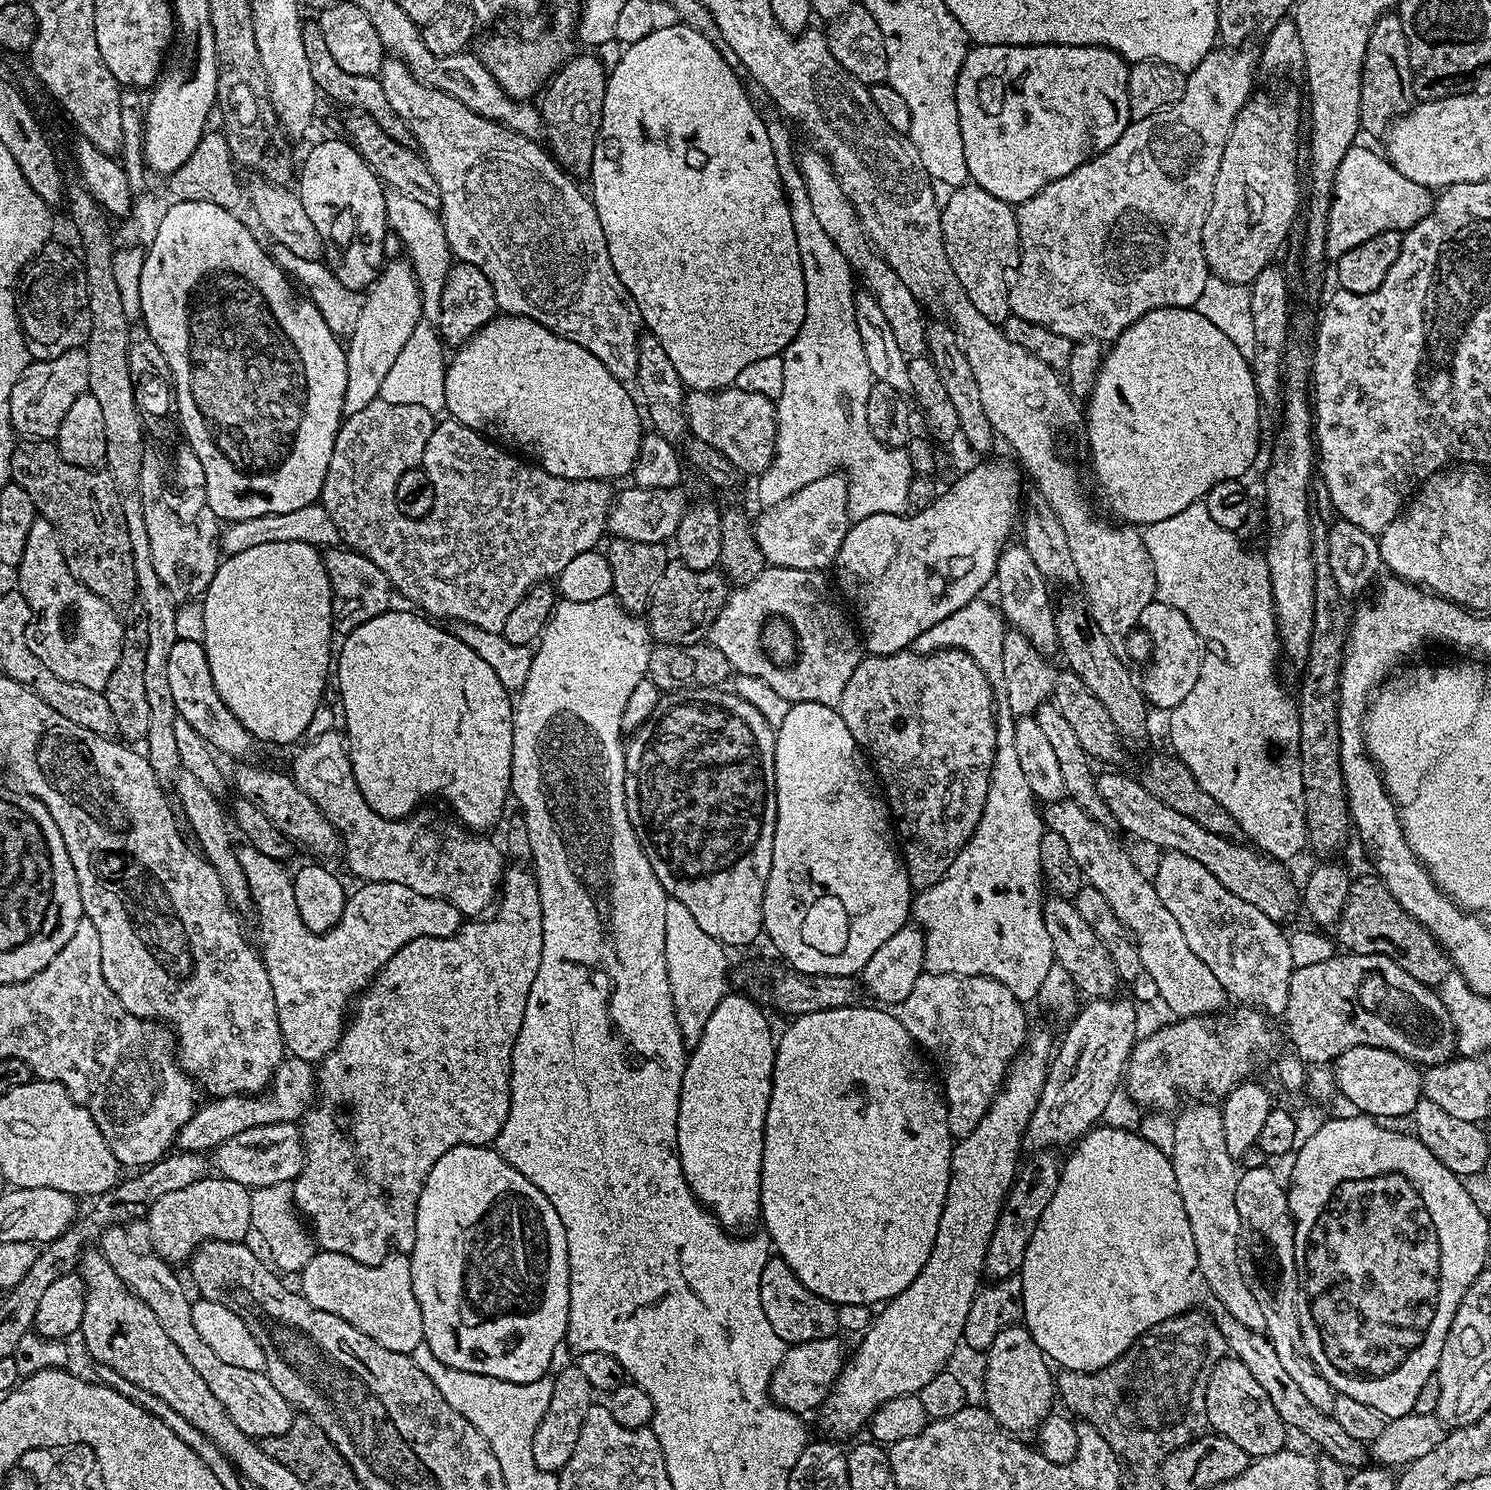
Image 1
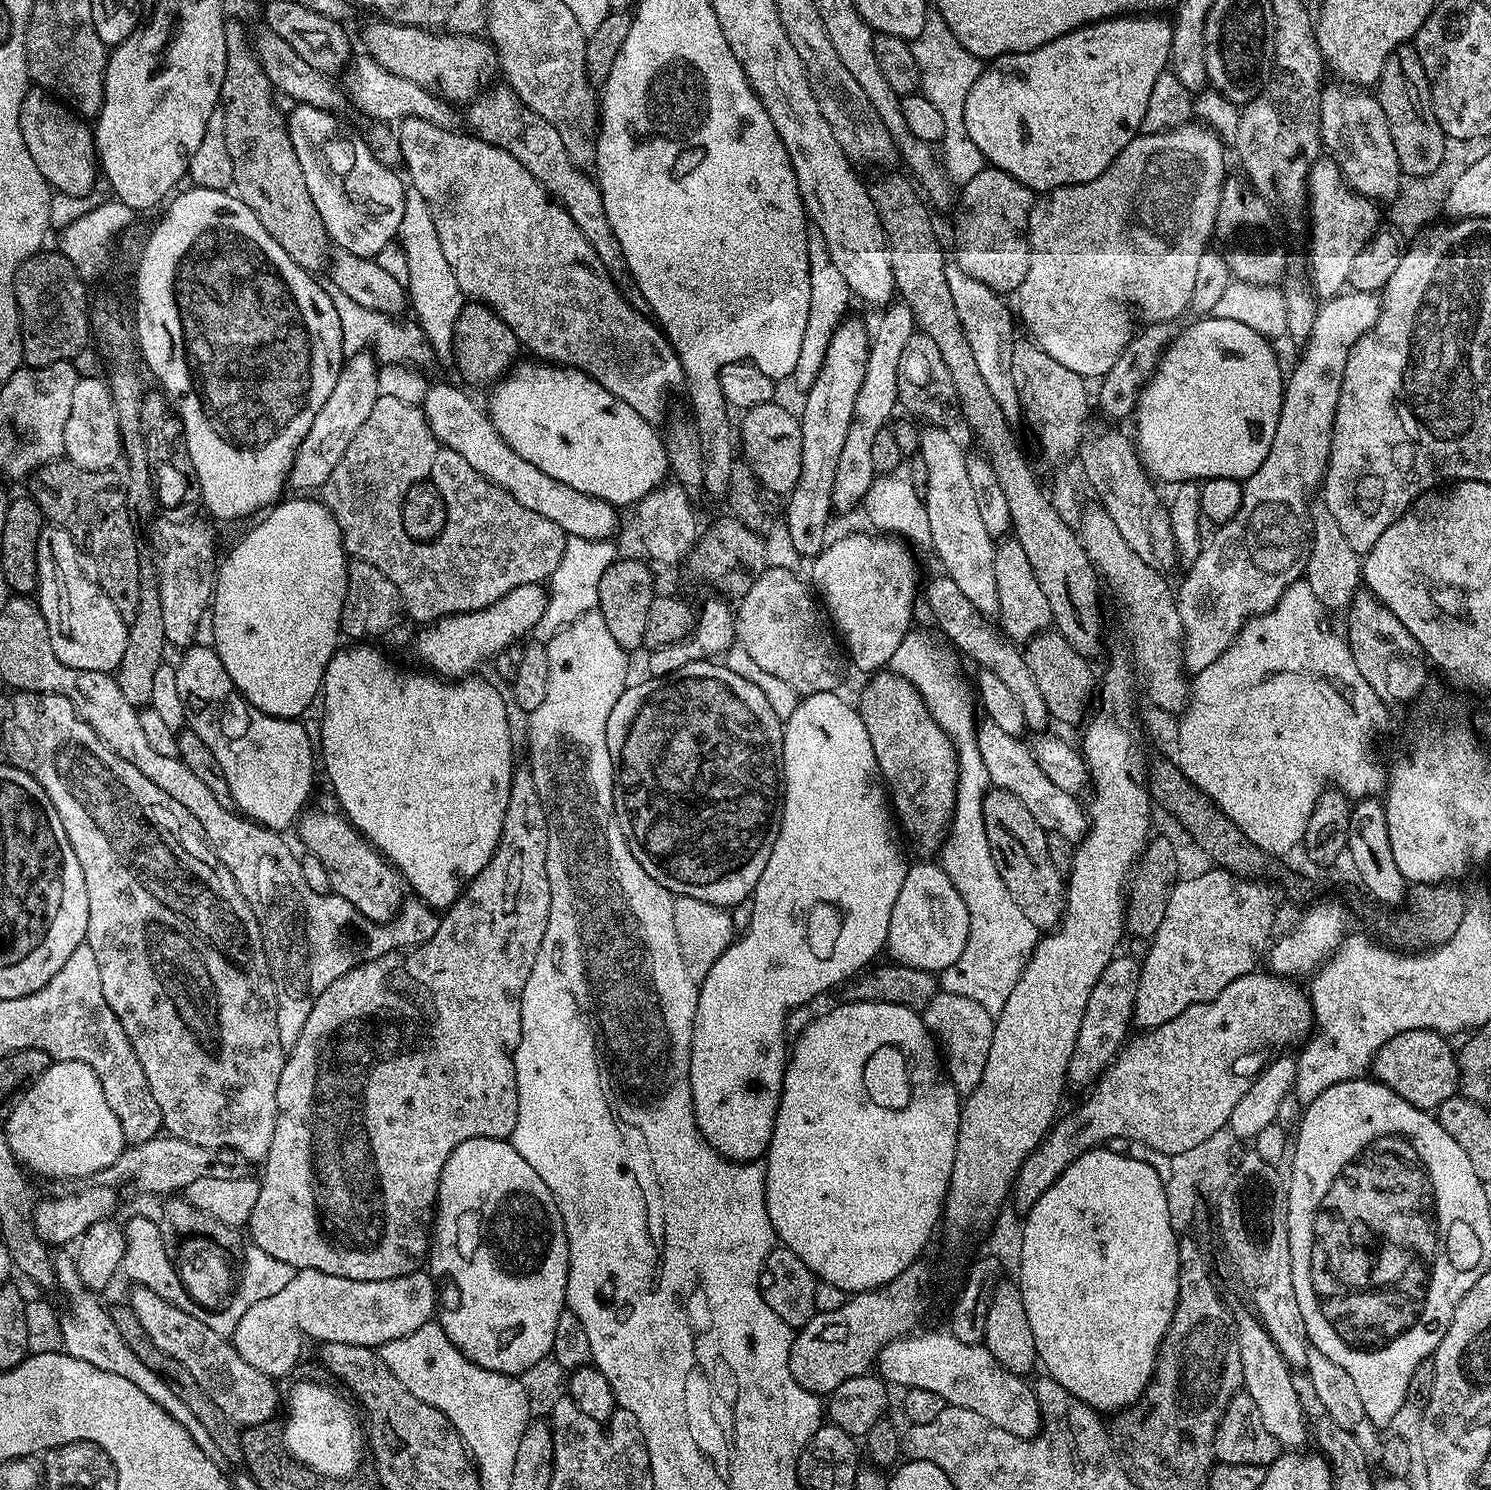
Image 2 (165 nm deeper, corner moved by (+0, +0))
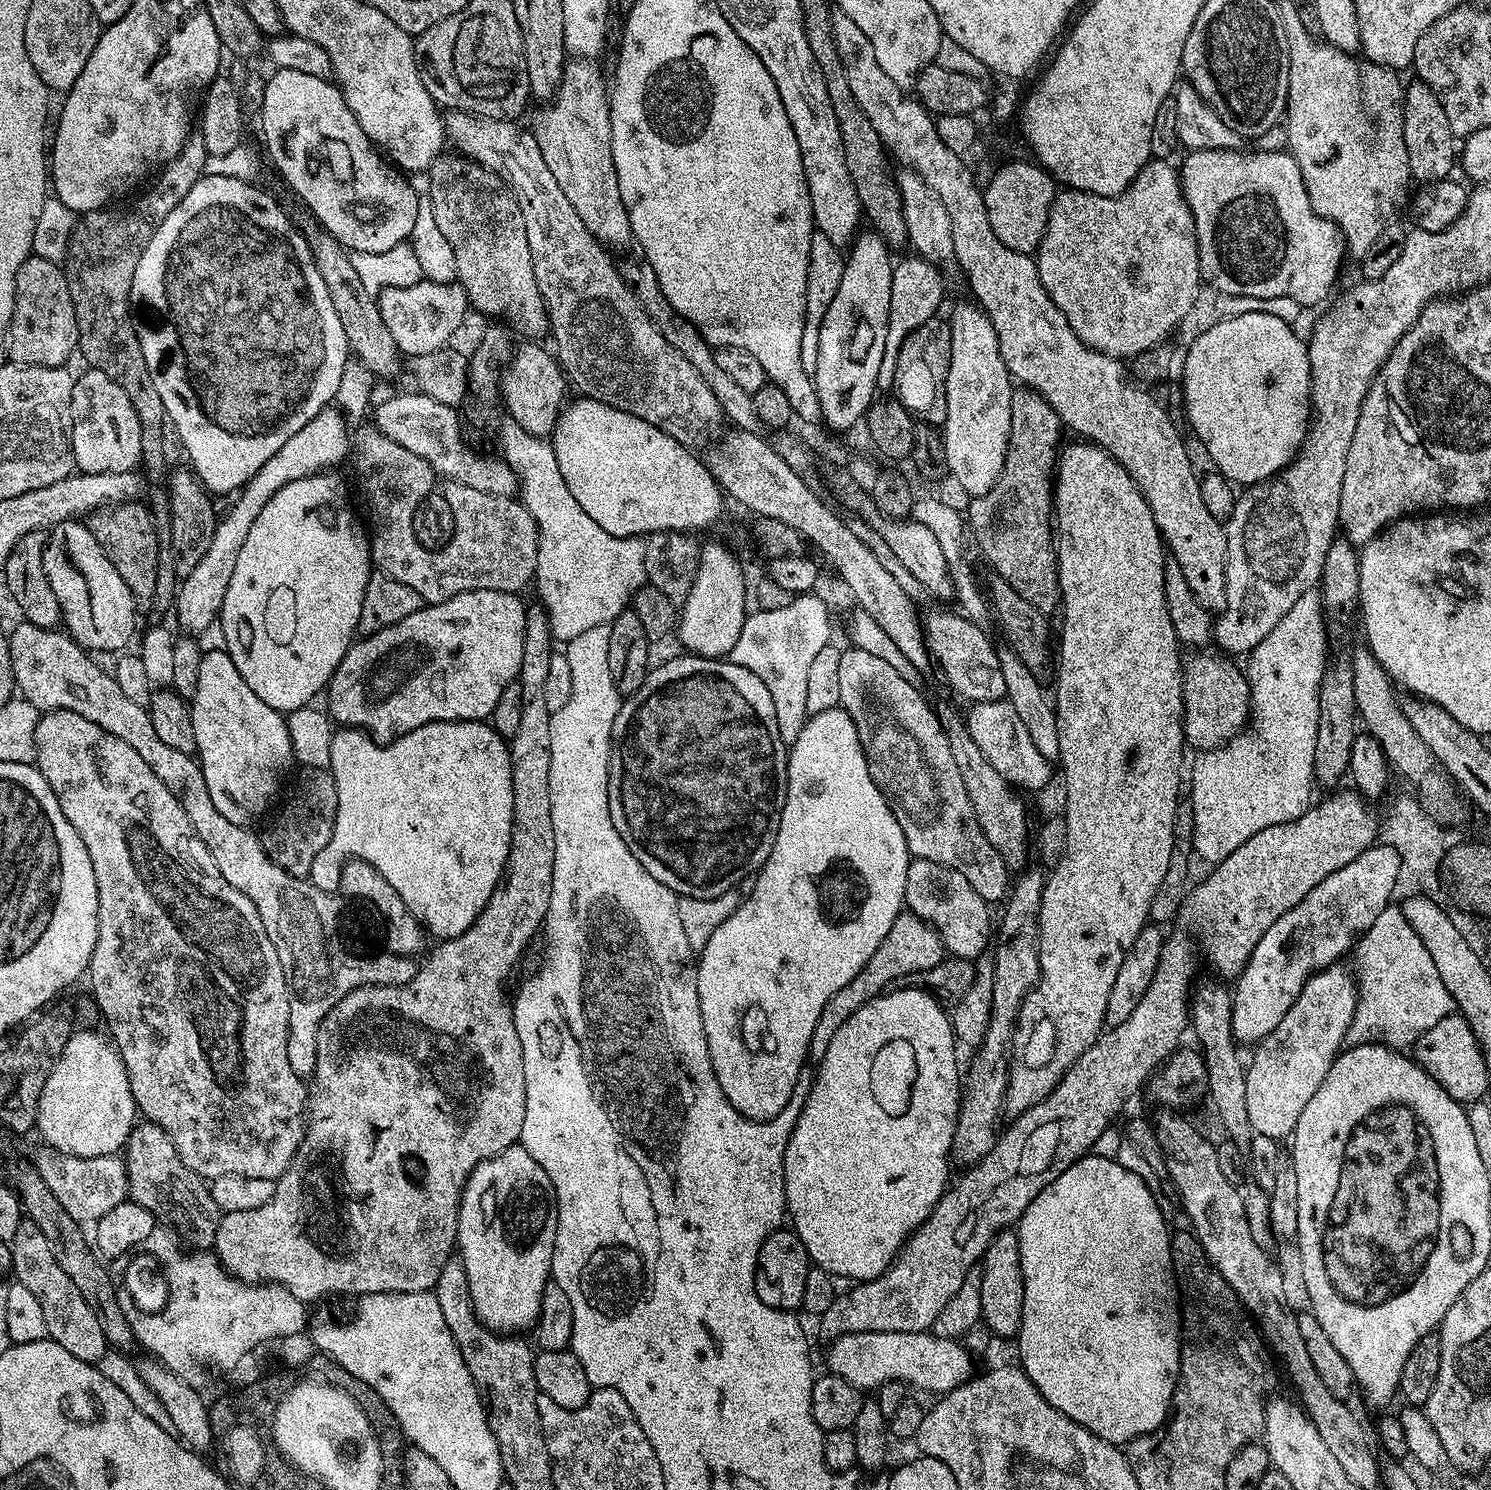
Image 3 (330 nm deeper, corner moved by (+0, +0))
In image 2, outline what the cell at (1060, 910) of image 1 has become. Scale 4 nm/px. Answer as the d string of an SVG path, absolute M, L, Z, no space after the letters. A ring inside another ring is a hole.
M989 789L983 800L983 821L986 824L987 841L990 842L992 857L1000 868L1006 888L1022 914L1037 930L1046 932L1055 928L1064 916L1066 882L1063 873L1057 870L1050 859L1048 835L1031 816L1030 810L1022 805L1014 795L1004 789Z

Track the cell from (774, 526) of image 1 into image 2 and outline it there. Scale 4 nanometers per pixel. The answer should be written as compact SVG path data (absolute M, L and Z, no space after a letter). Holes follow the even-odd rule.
M893 302L883 309L884 312L871 329L868 341L868 357L866 358L866 378L862 378L862 386L858 386L858 399L854 402L854 414L850 422L850 431L846 434L846 442L842 445L842 458L838 458L838 474L834 482L834 490L830 497L833 509L848 512L859 505L870 490L872 481L878 473L874 470L872 446L878 430L889 423L892 411L898 408L898 361L902 359L902 349L910 342L913 332L917 331L914 318L910 314L910 306L903 302Z

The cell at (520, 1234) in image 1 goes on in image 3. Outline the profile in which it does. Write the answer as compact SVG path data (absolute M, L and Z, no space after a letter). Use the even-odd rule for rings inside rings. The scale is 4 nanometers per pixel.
M519 1143L511 1144L509 1148L502 1150L497 1156L492 1156L490 1159L484 1160L468 1175L464 1192L460 1195L458 1226L456 1227L456 1248L458 1249L458 1259L464 1263L466 1282L468 1283L474 1310L478 1314L480 1321L492 1329L492 1331L501 1334L520 1334L523 1333L523 1328L531 1329L535 1325L538 1314L540 1313L540 1303L542 1302L544 1288L550 1283L552 1275L552 1255L554 1254L555 1237L556 1195L554 1194L554 1186L550 1182L546 1170L542 1170L542 1166L538 1166L538 1162L534 1162L534 1158L530 1158L530 1154Z

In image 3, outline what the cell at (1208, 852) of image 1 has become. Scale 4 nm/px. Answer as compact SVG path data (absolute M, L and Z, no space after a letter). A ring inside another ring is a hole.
M1007 698L1003 700L991 700L981 704L972 704L966 712L966 721L969 728L970 737L974 738L975 745L985 755L986 761L994 766L995 770L1001 774L1002 778L1017 789L1029 788L1036 792L1039 788L1044 788L1052 780L1052 768L1054 772L1053 761L1042 758L1042 753L1034 746L1034 741L1030 738L1030 733L1026 730L1026 725L1022 723L1022 718L1014 710L1014 706Z

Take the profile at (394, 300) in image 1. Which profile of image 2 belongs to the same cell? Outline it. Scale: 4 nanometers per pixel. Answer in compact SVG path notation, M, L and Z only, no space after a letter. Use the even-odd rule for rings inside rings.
M365 350L345 359L338 382L334 382L334 390L330 390L330 398L326 398L322 410L318 410L314 423L310 425L310 434L306 434L306 438L302 438L302 446L298 446L288 475L291 487L320 490L327 482L346 446L350 445L350 440L369 417L375 400L380 396L379 372L378 361L371 351Z

